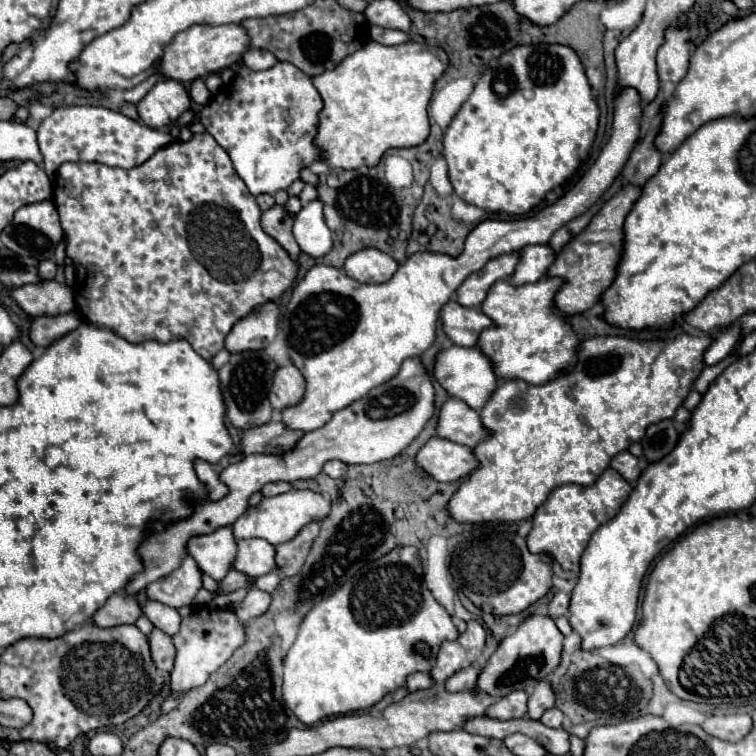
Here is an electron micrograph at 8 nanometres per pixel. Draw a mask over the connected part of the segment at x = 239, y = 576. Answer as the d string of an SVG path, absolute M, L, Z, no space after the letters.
M230 570L224 576L224 582L218 582L218 592L220 594L226 594L226 592L234 592L234 590L244 588L244 586L246 586L246 574L236 572L236 570Z

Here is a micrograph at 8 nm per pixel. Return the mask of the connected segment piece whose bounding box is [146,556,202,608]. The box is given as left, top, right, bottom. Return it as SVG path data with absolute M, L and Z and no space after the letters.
M186 556L180 568L172 574L146 586L146 596L150 600L168 604L172 608L190 606L196 592L202 588L202 572L198 570L192 556Z

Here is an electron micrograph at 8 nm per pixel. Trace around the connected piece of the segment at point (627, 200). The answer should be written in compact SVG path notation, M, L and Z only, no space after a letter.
M624 186L614 198L610 198L602 210L590 220L590 224L568 242L562 252L556 256L554 264L548 268L548 278L562 278L562 286L554 296L554 306L564 316L574 316L586 312L600 300L600 294L612 284L616 276L616 266L622 252L622 224L626 214L630 212L632 204L638 200L640 188Z

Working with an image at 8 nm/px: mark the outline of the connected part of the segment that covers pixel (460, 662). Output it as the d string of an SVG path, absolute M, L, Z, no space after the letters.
M470 620L466 632L460 634L456 642L442 642L440 652L436 656L436 666L432 668L432 678L436 682L444 682L454 672L468 668L478 662L484 646L486 646L486 630L478 620Z

